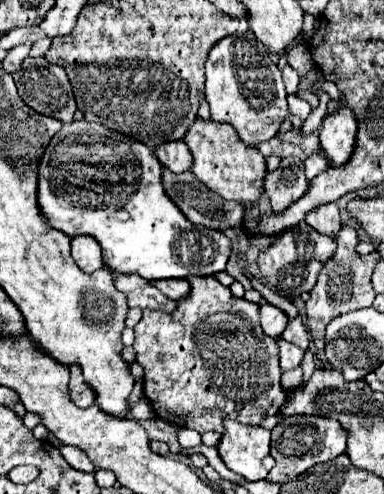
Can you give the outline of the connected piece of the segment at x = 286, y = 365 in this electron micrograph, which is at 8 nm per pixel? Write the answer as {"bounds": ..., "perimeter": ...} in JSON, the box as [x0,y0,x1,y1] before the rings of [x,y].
{"bounds":[274,338,304,370],"perimeter":[[[274,338],[274,340],[276,340],[278,350],[280,350],[280,366],[284,370],[290,370],[290,368],[300,366],[300,360],[304,356],[304,350],[298,348],[296,344],[290,344],[290,342],[282,340],[282,338]]]}

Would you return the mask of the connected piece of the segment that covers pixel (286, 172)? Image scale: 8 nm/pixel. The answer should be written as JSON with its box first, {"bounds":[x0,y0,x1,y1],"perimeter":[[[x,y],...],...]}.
{"bounds":[264,156,308,212],"perimeter":[[[296,156],[282,158],[280,168],[266,174],[264,190],[270,196],[272,210],[282,212],[286,204],[294,204],[300,200],[308,188],[308,180],[304,176],[304,162]]]}

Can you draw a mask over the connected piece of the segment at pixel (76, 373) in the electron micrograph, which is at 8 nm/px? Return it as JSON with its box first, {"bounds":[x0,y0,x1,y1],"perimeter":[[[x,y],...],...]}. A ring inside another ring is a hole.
{"bounds":[68,366,94,408],"perimeter":[[[70,366],[70,384],[68,384],[68,396],[70,400],[80,406],[88,408],[94,404],[94,392],[90,392],[90,386],[84,382],[82,372],[78,366]]]}

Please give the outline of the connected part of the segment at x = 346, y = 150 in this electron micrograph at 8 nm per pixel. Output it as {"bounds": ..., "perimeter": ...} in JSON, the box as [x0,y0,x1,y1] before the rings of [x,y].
{"bounds":[320,106,356,166],"perimeter":[[[342,106],[334,116],[326,116],[320,128],[320,146],[326,152],[326,156],[342,166],[348,162],[352,150],[354,150],[354,140],[356,140],[356,118],[350,108]]]}

